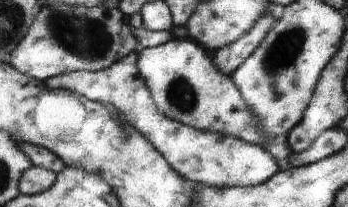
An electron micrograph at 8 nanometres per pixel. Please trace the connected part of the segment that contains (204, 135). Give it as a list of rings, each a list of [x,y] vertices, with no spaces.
[[[138,52],[127,56],[103,71],[67,72],[48,80],[50,88],[68,89],[90,100],[114,106],[130,124],[140,129],[183,177],[194,183],[218,188],[255,187],[272,179],[281,170],[274,155],[265,147],[244,139],[207,131],[184,124],[164,112],[157,103],[146,79],[141,75]]]

